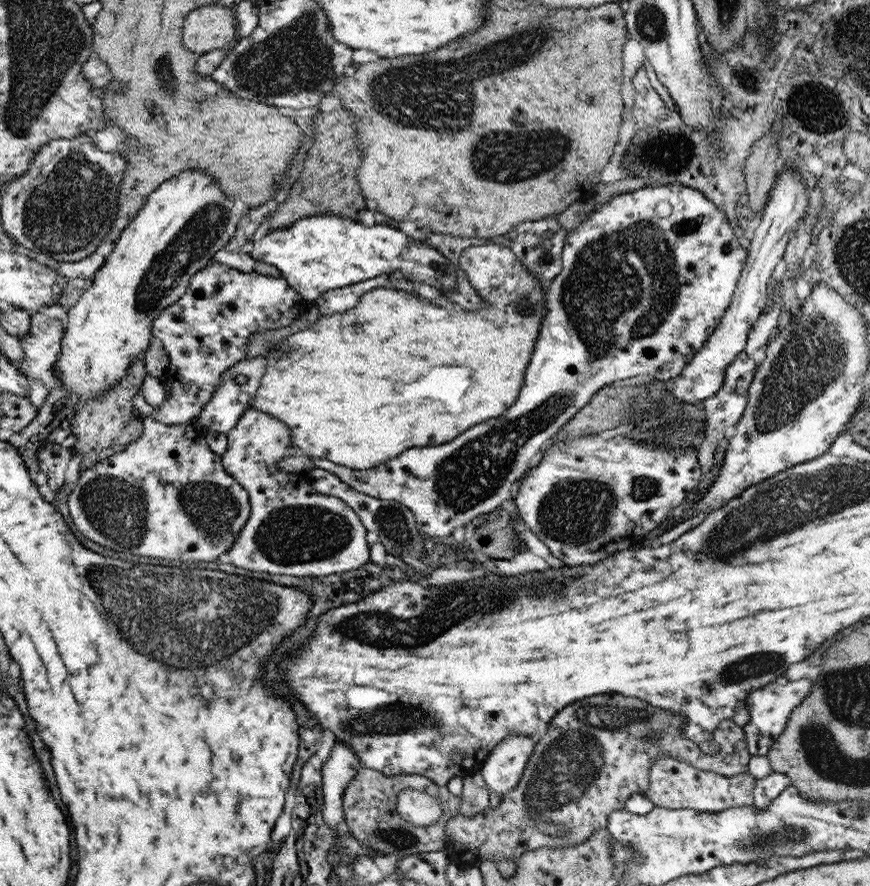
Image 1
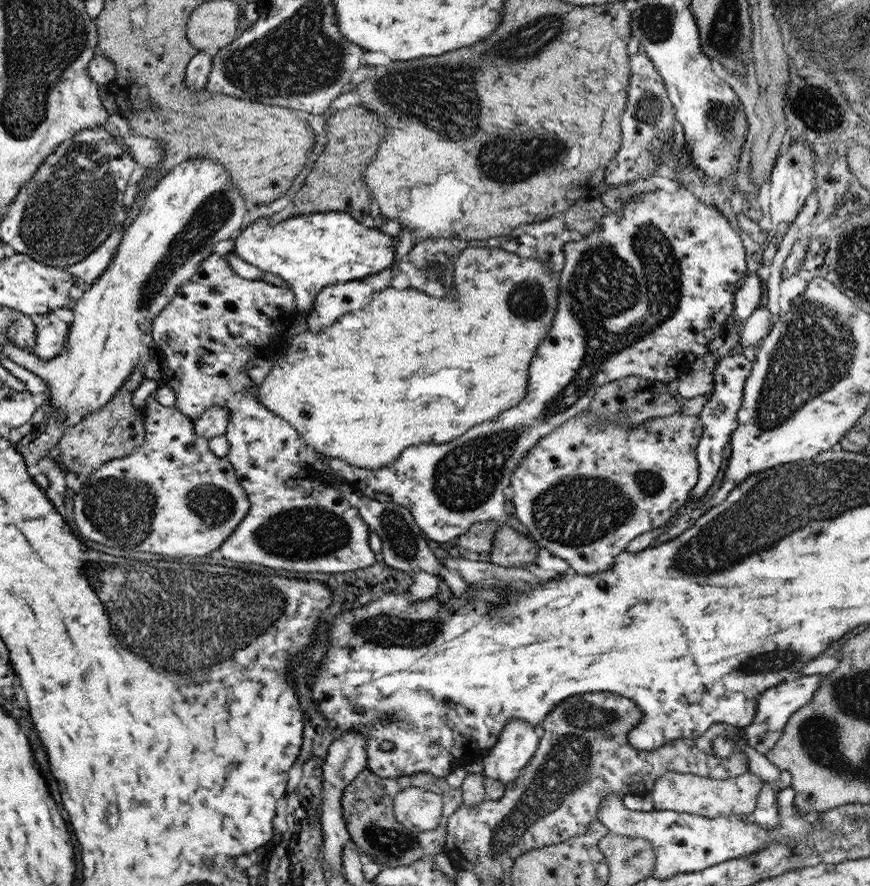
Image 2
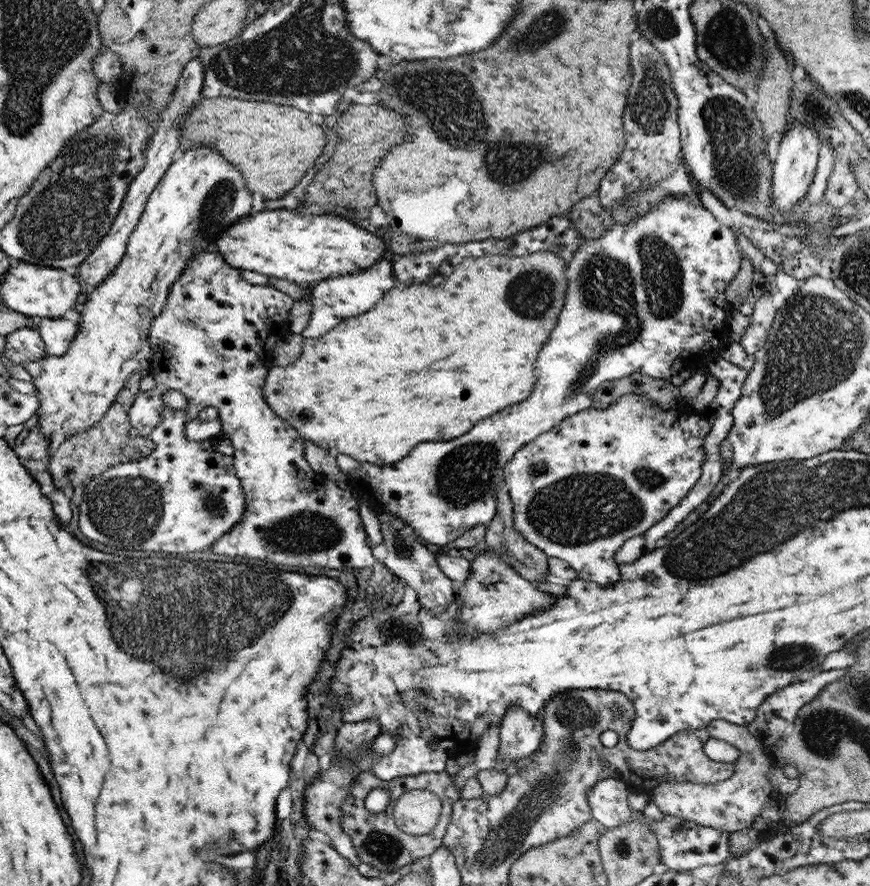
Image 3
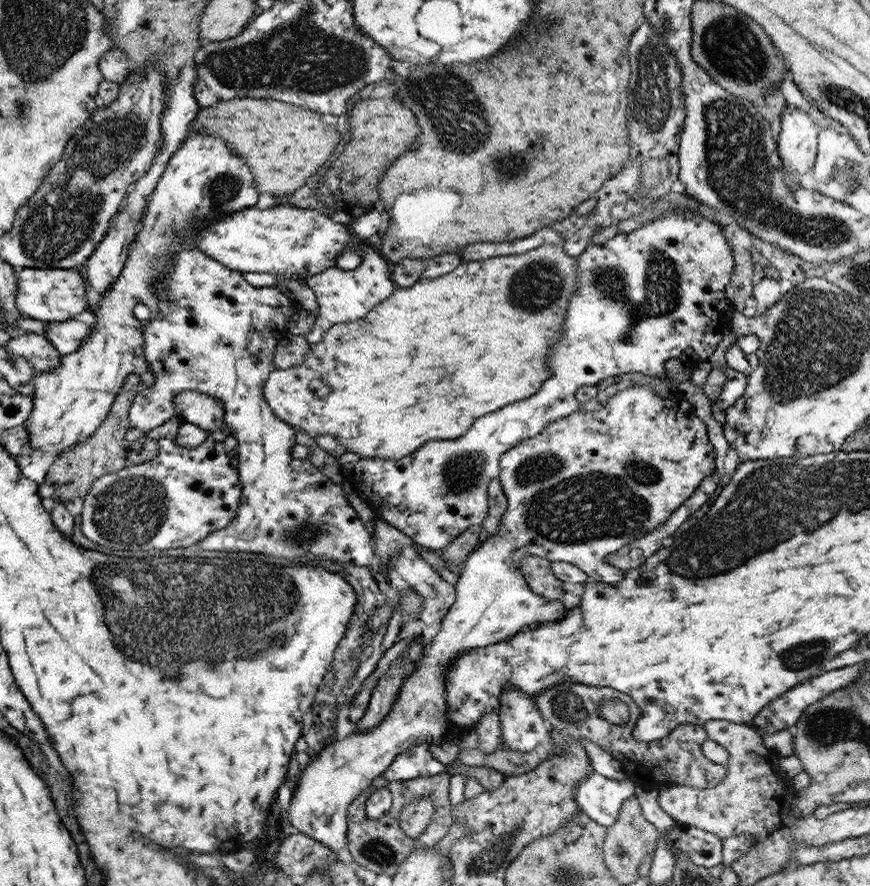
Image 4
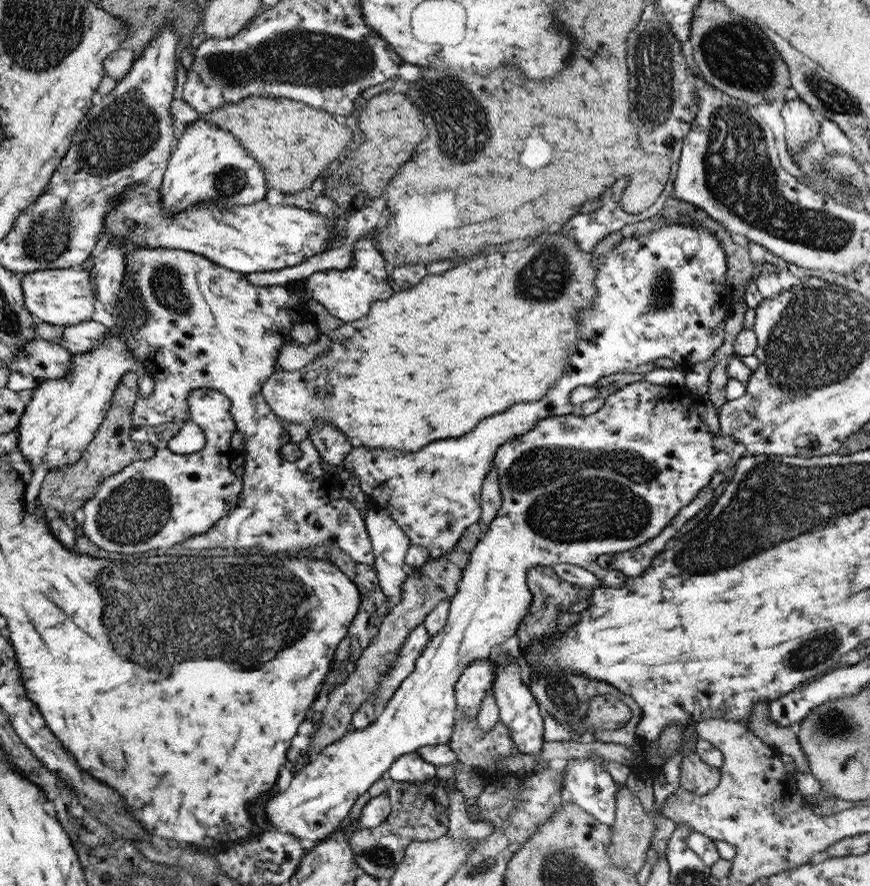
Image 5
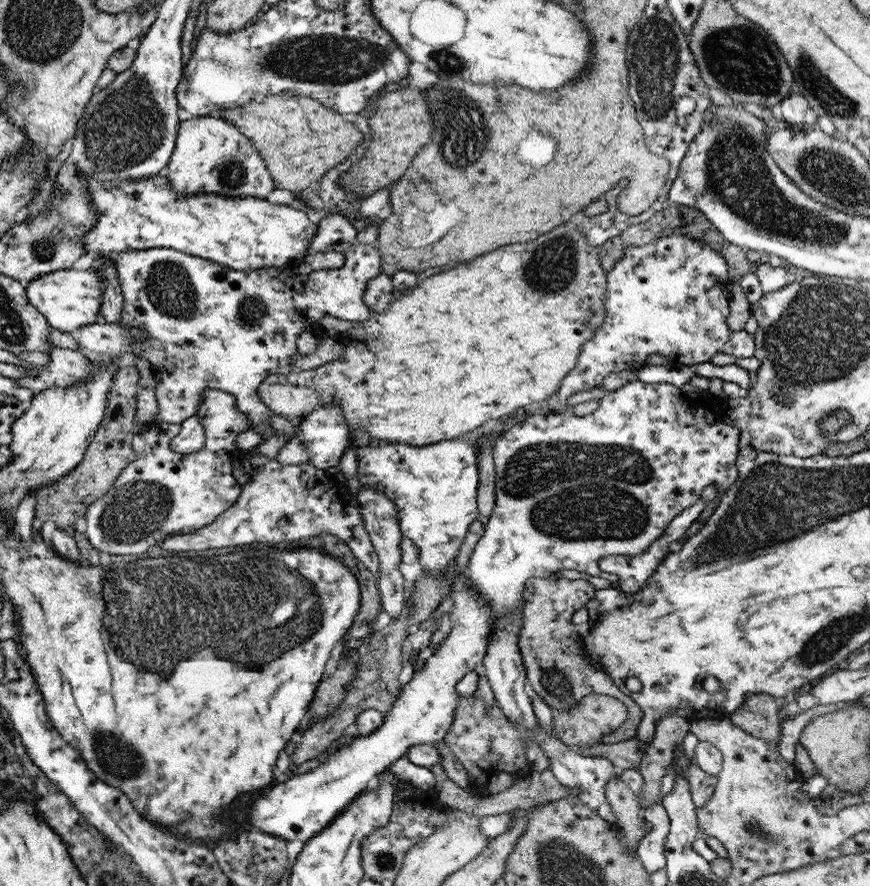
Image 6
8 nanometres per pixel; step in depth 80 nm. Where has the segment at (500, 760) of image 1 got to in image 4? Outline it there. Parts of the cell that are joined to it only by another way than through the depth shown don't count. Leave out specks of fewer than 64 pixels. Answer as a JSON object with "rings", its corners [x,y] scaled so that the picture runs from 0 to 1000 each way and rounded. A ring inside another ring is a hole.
{"rings":[[[586,775],[577,783],[572,808],[577,835],[589,849],[615,848],[631,833],[633,817],[626,813],[610,787],[595,775]]]}

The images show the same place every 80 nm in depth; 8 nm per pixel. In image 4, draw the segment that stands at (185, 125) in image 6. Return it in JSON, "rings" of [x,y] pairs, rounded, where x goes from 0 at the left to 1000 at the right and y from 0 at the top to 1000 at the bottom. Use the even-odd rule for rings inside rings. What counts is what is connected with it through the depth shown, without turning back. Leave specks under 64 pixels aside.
{"rings":[[[220,149],[209,159],[207,167],[200,172],[191,184],[187,198],[183,201],[176,218],[170,222],[169,235],[163,246],[164,256],[155,264],[154,283],[147,287],[143,306],[133,315],[133,319],[116,334],[113,348],[103,353],[108,357],[108,366],[101,381],[92,393],[83,400],[72,401],[69,411],[62,418],[53,418],[37,426],[40,442],[39,463],[31,474],[33,502],[46,512],[74,512],[89,501],[101,495],[101,490],[109,490],[113,481],[117,481],[128,465],[136,444],[147,423],[159,423],[169,439],[178,432],[174,412],[168,403],[168,384],[166,376],[172,368],[172,362],[183,356],[183,334],[179,332],[179,321],[197,309],[206,284],[221,281],[214,277],[210,269],[216,261],[229,258],[234,252],[241,252],[246,243],[269,242],[271,238],[292,234],[297,228],[298,209],[294,208],[284,183],[270,173],[262,159],[239,150]],[[166,343],[172,349],[170,362],[161,362],[154,356],[154,345]]]}

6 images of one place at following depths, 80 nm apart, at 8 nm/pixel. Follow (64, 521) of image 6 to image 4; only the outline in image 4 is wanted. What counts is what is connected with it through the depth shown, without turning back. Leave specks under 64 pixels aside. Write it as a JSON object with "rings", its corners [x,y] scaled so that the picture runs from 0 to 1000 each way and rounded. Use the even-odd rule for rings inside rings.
{"rings":[[[147,423],[141,439],[136,444],[136,449],[128,459],[126,467],[109,490],[94,501],[89,501],[80,509],[64,516],[53,536],[54,545],[60,549],[56,567],[66,564],[77,569],[84,567],[86,562],[95,562],[103,555],[111,540],[155,524],[170,521],[182,512],[182,499],[171,492],[164,492],[155,498],[145,495],[145,488],[151,482],[149,458],[161,442],[159,436],[162,431],[161,424]]]}

